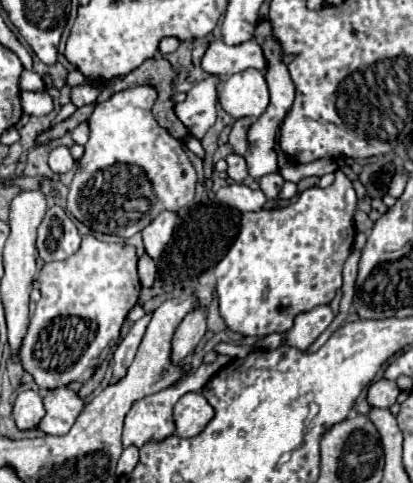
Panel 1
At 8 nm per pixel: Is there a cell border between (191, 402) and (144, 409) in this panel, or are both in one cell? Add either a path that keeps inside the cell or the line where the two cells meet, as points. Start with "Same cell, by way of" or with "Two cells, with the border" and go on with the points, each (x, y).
Two cells, with the border (175, 434), (173, 420), (174, 405), (178, 402), (178, 399), (181, 399), (184, 395), (186, 395), (186, 393), (199, 392)

